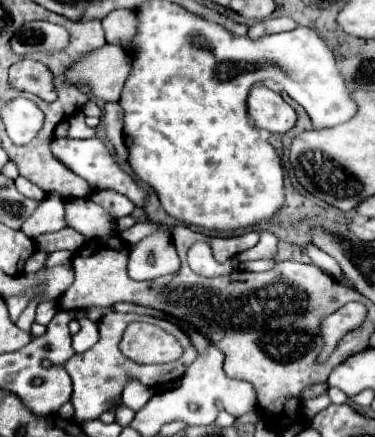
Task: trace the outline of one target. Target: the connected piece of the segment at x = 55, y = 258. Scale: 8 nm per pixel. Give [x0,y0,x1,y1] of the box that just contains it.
[43,251,71,269]

